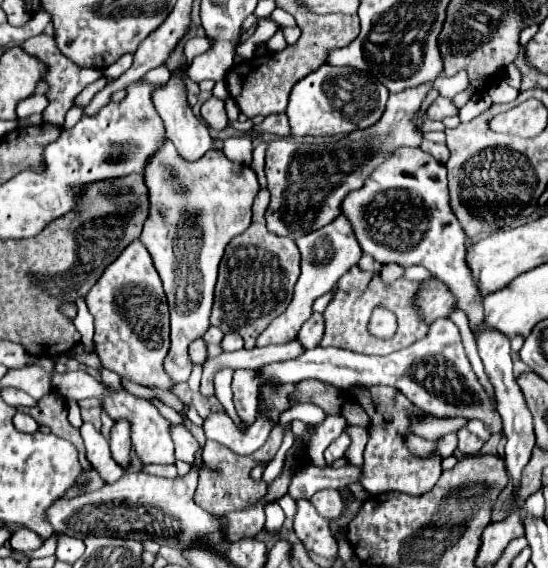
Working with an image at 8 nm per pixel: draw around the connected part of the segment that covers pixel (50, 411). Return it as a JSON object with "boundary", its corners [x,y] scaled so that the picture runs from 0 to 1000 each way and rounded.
{"boundary":[[[93,687],[89,694],[82,694],[68,715],[31,715],[31,722],[49,725],[53,732],[60,732],[71,746],[82,746],[93,754],[93,761],[102,768],[128,775],[141,787],[144,799],[144,813],[151,826],[166,826],[166,819],[157,806],[157,794],[144,757],[130,750],[130,743],[122,739],[122,708],[115,708],[108,701],[108,694],[100,694],[100,687]]]}

